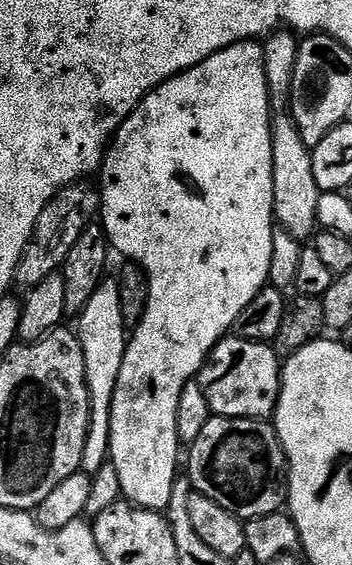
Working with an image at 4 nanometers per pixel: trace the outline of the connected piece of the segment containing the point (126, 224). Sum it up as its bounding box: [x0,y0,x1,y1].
[99,40,275,509]

